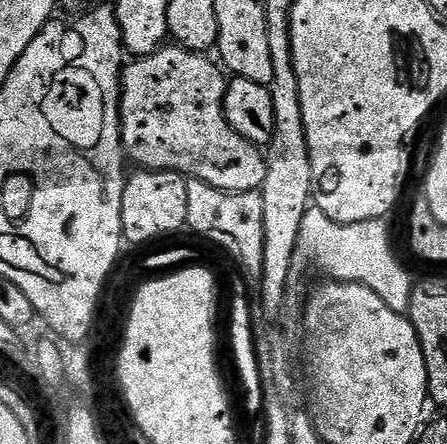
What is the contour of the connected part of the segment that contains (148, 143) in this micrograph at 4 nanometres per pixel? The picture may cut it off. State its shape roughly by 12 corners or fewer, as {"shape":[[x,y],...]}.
{"shape":[[163,46],[121,73],[145,170],[256,192],[262,149],[225,117],[218,65]]}

